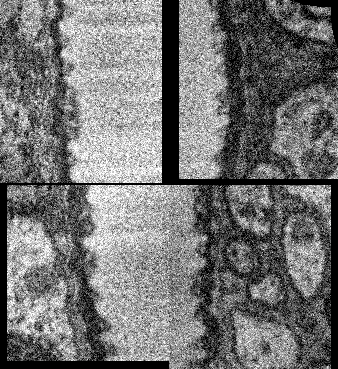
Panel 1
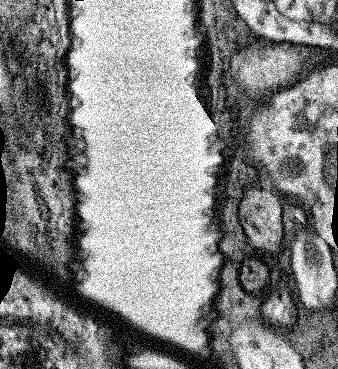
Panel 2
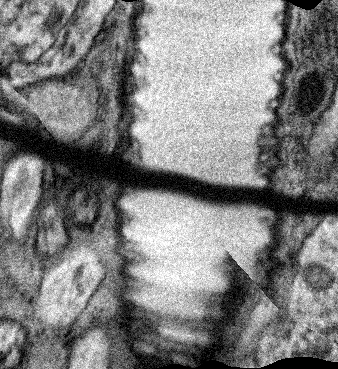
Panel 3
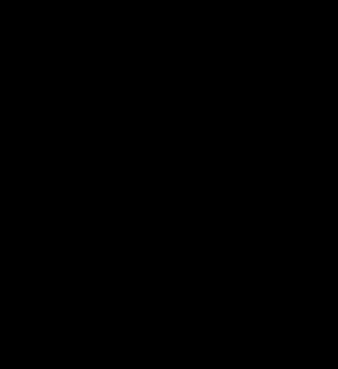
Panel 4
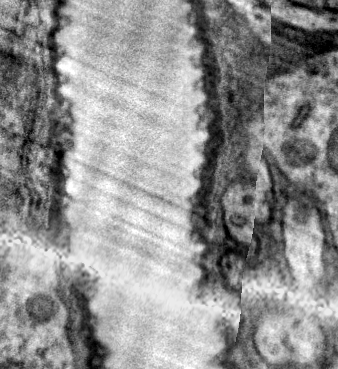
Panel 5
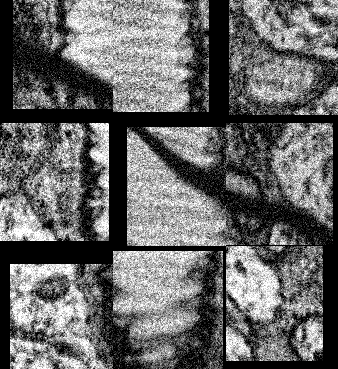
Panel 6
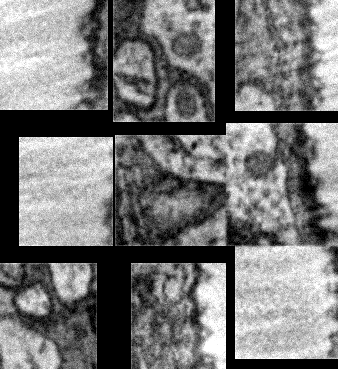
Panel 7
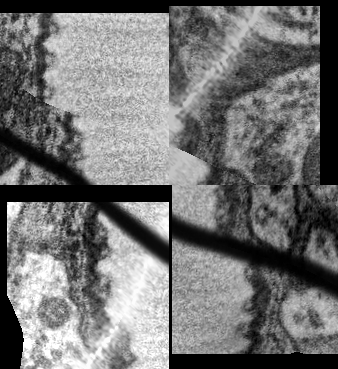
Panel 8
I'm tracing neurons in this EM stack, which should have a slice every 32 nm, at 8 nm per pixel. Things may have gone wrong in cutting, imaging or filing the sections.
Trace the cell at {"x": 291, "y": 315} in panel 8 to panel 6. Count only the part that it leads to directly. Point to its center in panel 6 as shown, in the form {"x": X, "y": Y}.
{"x": 255, "y": 287}

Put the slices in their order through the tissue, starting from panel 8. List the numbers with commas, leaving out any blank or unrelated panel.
8, 5, 1, 7, 2, 3, 6

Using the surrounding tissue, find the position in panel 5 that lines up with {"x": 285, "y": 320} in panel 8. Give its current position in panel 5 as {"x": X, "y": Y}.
{"x": 261, "y": 349}

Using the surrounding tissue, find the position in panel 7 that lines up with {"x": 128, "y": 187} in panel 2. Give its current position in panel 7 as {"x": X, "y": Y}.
{"x": 33, "y": 167}

